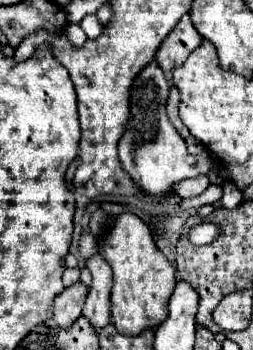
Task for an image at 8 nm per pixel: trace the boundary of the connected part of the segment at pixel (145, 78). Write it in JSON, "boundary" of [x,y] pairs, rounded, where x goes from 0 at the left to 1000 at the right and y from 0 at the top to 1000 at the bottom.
{"boundary":[[[605,174],[557,203],[526,237],[518,260],[518,340],[494,386],[470,403],[470,454],[494,489],[597,569],[644,569],[684,551],[684,529],[739,506],[779,506],[826,494],[850,451],[826,431],[791,443],[739,437],[723,391],[700,380],[684,351],[652,323],[652,294],[668,271],[668,237],[636,191]]]}

